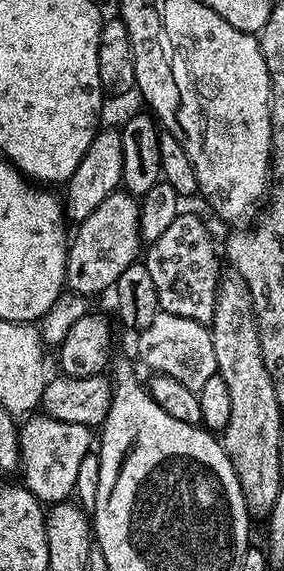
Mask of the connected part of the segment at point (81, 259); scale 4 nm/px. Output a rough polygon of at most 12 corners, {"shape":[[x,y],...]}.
{"shape":[[110,194],[78,223],[66,289],[110,291],[141,254],[139,202]]}

